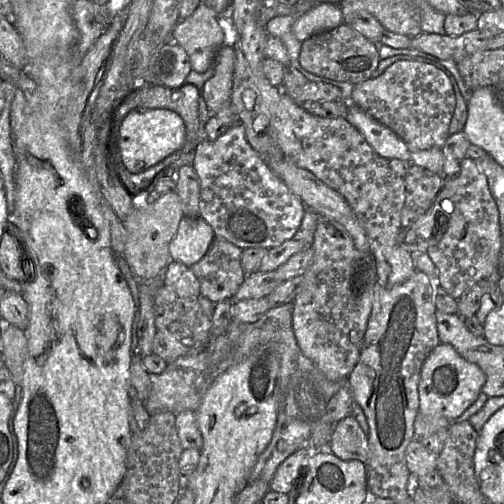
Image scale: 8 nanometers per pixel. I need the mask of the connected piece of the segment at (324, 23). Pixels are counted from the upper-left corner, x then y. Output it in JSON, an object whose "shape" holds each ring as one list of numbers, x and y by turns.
{"shape":[[321,3,303,13,293,24,292,32,302,43,314,34,332,30,343,23,338,4]]}

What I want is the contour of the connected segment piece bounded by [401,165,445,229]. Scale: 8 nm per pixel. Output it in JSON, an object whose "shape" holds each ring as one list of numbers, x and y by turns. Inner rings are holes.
{"shape":[[411,165,404,177,405,202,401,212,402,229,429,210,444,186,445,178,428,169]]}

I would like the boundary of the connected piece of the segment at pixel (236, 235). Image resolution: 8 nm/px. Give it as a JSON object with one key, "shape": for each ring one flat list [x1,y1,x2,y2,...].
{"shape":[[241,122,233,124,225,134,214,141,206,139,200,142,192,166,200,184,199,216,212,227,215,236,241,249,251,247,269,249,293,239,307,208,251,147]]}

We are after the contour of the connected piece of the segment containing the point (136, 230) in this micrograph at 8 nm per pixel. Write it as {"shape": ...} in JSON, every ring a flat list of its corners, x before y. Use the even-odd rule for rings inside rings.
{"shape":[[173,191,160,196,151,203,135,205,123,221,127,232,124,255,133,274,139,280,152,281,172,260,169,246,184,216,182,204,176,191]]}

